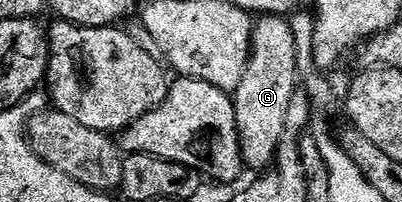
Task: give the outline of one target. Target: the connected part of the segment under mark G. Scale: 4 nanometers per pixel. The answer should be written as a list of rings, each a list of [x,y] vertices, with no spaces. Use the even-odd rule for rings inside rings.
[[[261,16],[253,23],[252,51],[232,101],[244,167],[253,168],[256,174],[275,165],[276,151],[286,130],[286,114],[290,114],[290,102],[298,90],[296,36],[288,23],[282,16]]]

